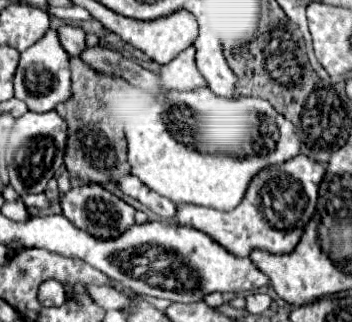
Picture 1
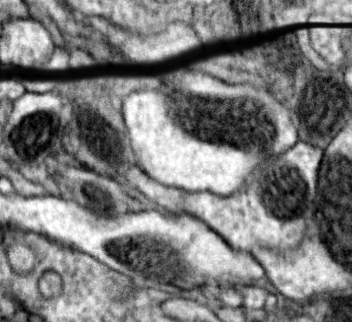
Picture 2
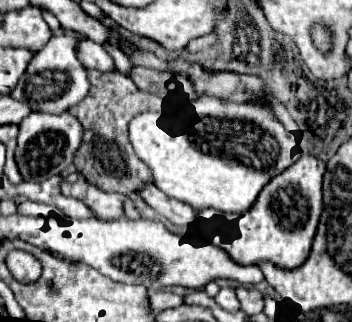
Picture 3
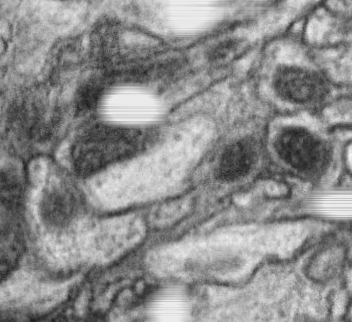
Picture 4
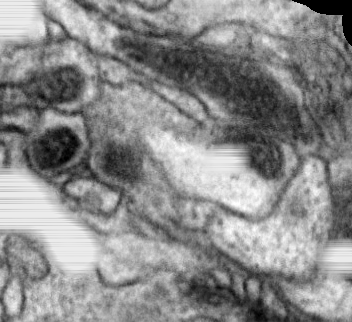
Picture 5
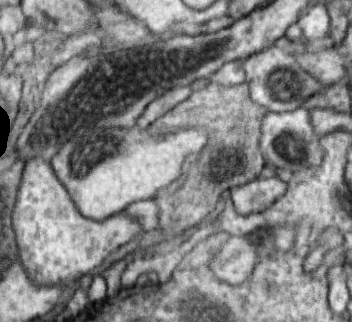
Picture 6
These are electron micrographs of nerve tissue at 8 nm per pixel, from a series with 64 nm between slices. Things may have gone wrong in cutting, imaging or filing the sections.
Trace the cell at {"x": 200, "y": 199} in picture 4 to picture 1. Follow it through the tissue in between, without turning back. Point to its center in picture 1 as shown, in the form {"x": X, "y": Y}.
{"x": 97, "y": 150}

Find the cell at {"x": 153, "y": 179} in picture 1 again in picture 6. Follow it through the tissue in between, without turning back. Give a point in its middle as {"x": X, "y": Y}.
{"x": 112, "y": 167}

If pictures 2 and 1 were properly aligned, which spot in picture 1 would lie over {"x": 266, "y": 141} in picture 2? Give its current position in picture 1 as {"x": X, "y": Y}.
{"x": 269, "y": 155}

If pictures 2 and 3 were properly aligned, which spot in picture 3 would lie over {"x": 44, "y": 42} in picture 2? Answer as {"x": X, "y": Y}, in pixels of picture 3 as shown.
{"x": 41, "y": 27}

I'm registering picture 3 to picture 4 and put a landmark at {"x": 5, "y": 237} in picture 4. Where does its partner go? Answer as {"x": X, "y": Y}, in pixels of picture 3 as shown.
{"x": 346, "y": 237}

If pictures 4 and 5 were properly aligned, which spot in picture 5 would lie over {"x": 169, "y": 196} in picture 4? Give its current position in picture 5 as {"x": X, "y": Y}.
{"x": 182, "y": 196}

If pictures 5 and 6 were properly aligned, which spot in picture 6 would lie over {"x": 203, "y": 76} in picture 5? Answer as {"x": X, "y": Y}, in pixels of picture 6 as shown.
{"x": 148, "y": 76}

